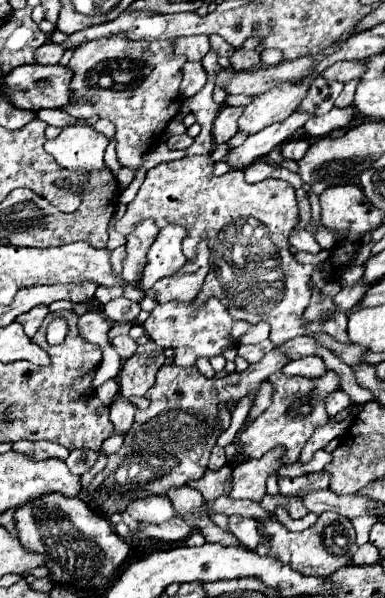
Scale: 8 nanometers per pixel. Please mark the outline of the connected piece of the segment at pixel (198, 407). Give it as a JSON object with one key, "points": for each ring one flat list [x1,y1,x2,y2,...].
{"points":[[274,348,260,362,250,364,248,370,232,372,226,378,210,378,210,380,204,378,196,368,184,370,184,368,176,368,176,366,172,368,170,364,164,364,156,374,154,386,144,394,150,400,150,406,146,410,136,412,134,424,128,430,122,448,108,456,106,468,94,476,94,480,88,484,88,488,82,488,78,492,78,498,86,500,86,504,90,504,90,508,98,510,100,514,112,516,112,514,122,514,126,510,126,506,132,504,134,500,148,498,148,496,166,496,166,492,170,488,180,488,188,480,202,478,206,472,206,466,208,466,210,450,214,448,218,430,220,430,218,414,216,414,218,402,228,404,230,400,240,400,242,396,256,390,260,386,260,382,264,382,272,372,282,370,288,362,290,362,290,356,286,356,284,352]]}

